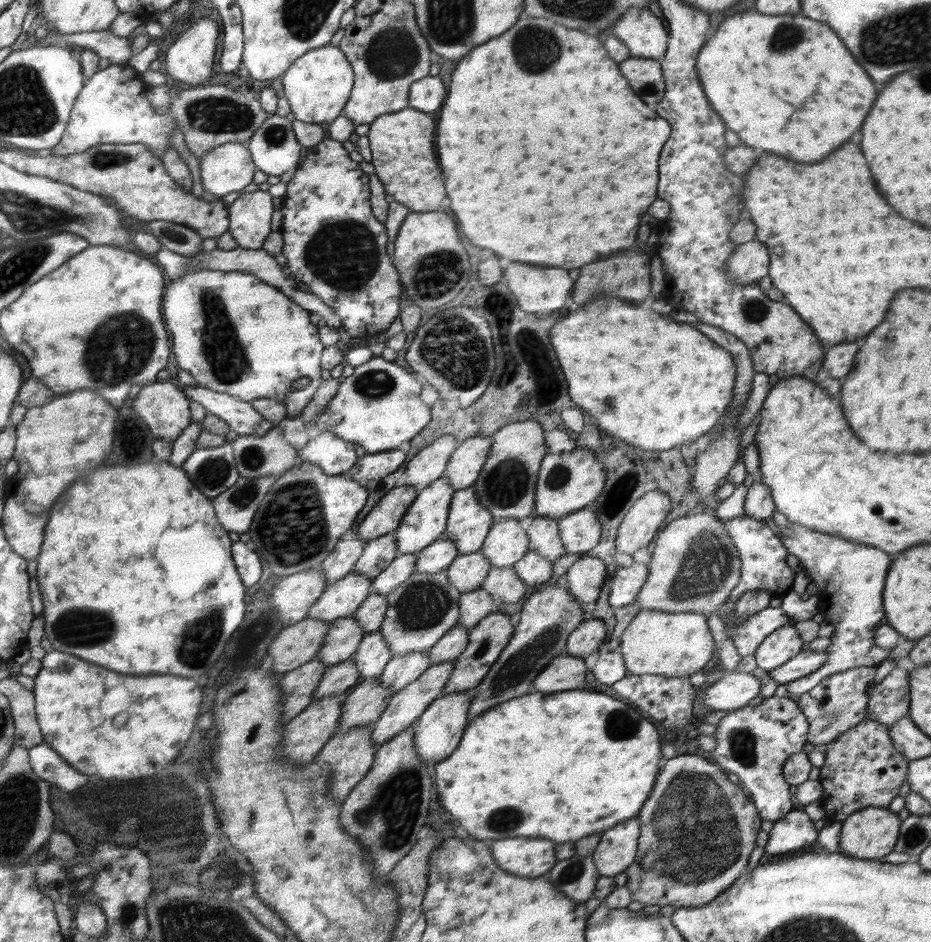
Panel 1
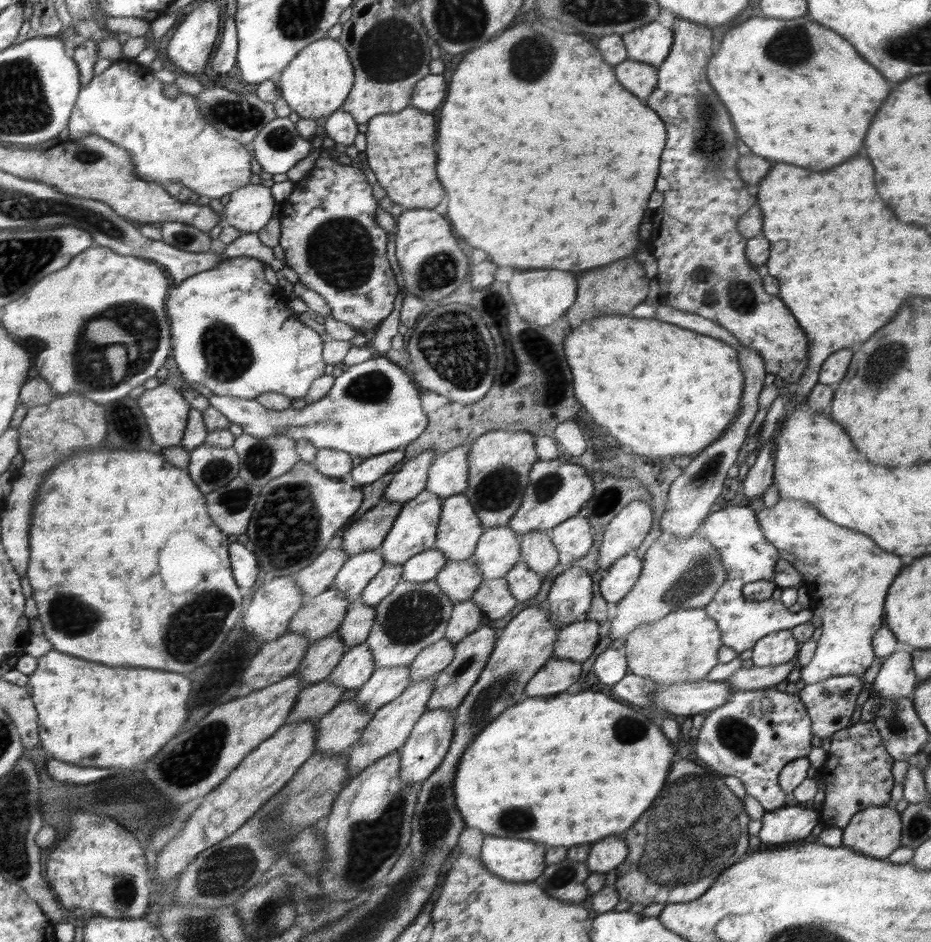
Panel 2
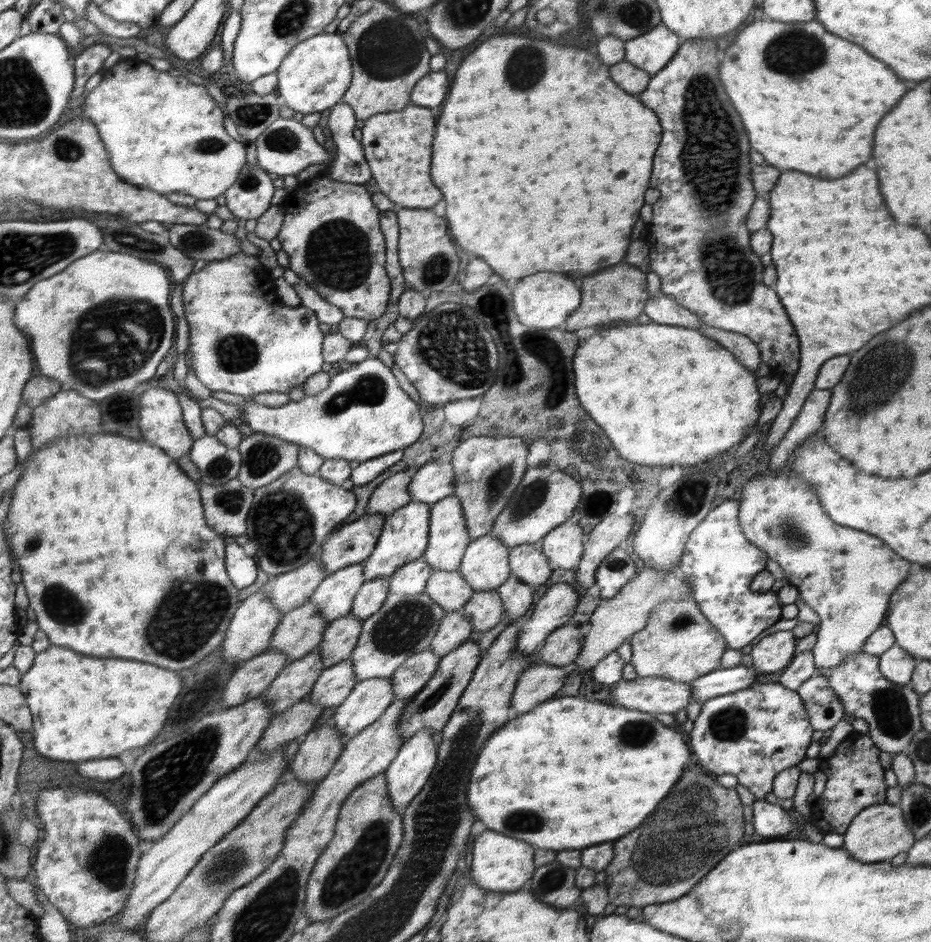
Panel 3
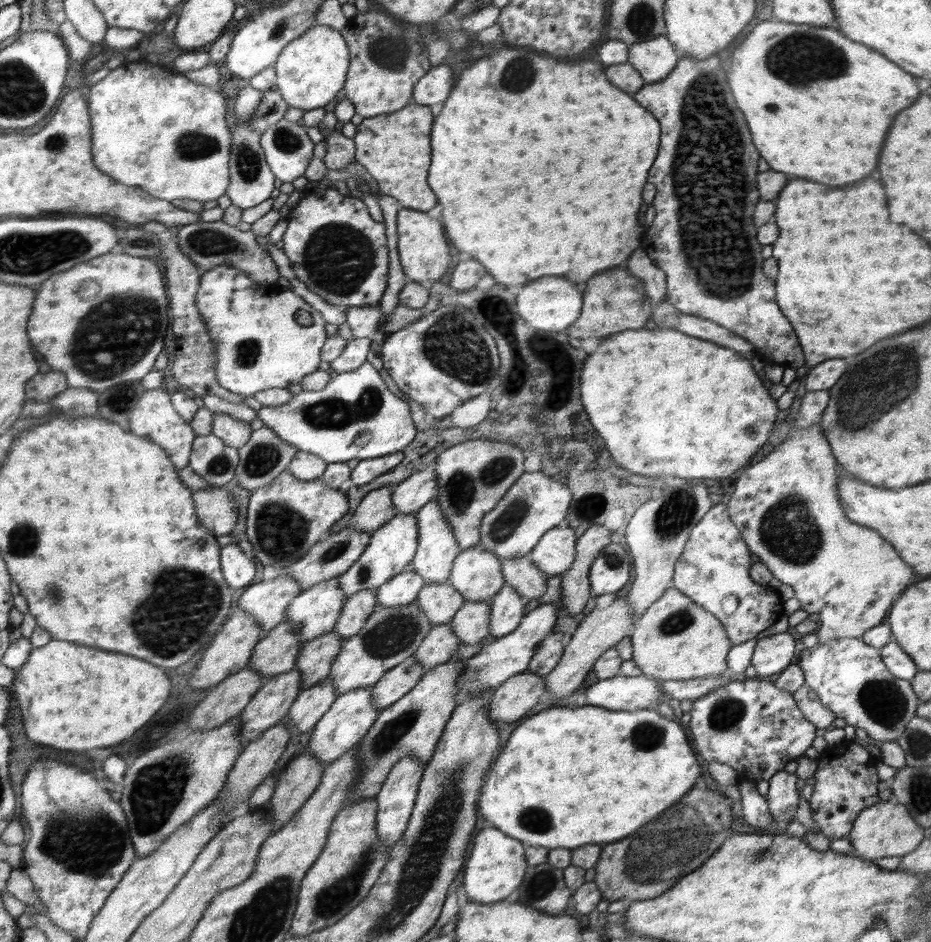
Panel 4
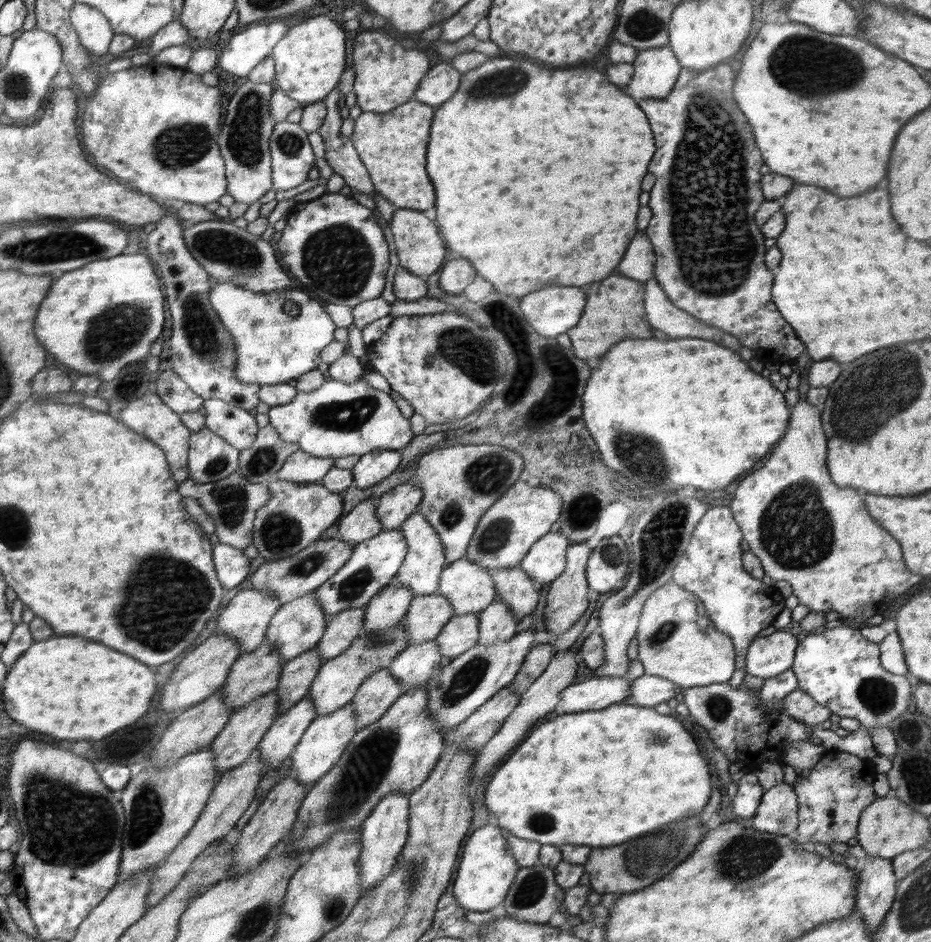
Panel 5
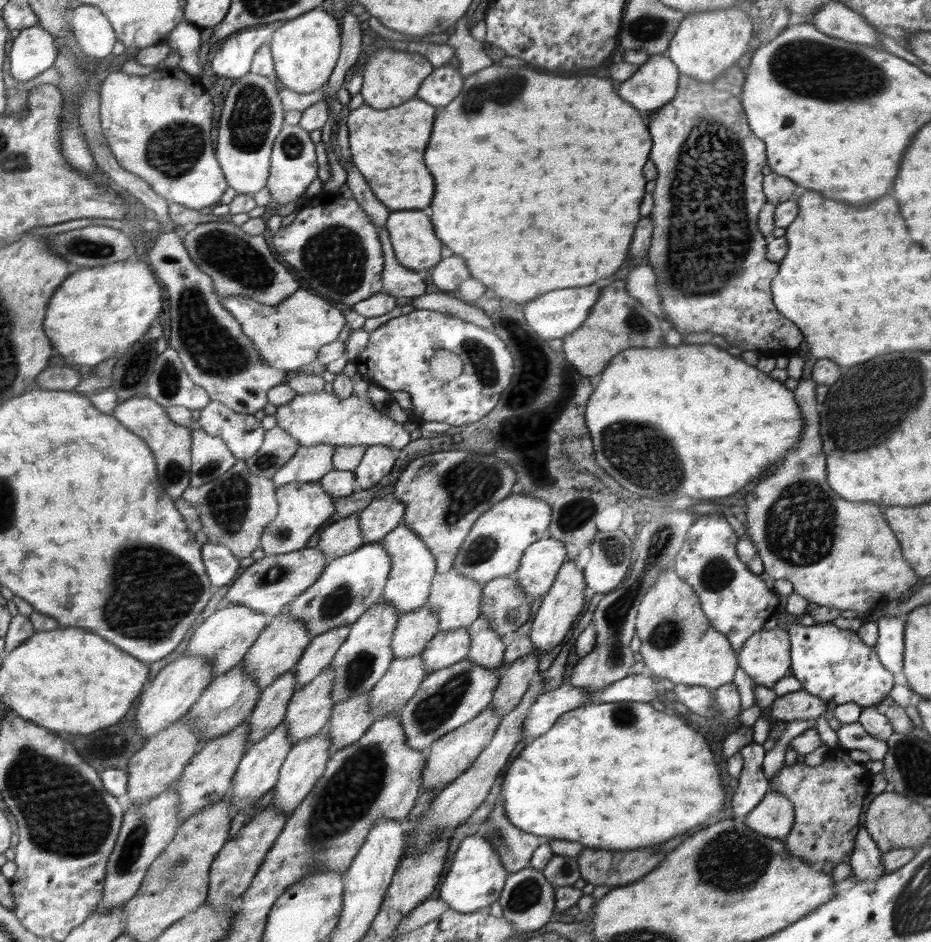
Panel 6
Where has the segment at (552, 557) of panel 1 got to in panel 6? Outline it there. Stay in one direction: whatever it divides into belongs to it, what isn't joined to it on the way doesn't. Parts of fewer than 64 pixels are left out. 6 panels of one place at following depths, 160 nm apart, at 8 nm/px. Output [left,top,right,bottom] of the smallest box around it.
[479,575,530,637]

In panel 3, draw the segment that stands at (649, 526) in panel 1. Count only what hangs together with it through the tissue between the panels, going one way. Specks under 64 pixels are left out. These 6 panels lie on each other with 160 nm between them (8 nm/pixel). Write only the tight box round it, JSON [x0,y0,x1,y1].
[576,513,637,588]

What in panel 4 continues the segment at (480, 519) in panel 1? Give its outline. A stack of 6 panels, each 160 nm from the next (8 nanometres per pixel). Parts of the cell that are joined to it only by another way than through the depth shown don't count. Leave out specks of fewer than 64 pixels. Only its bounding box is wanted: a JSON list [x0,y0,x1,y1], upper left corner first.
[409,499,462,584]

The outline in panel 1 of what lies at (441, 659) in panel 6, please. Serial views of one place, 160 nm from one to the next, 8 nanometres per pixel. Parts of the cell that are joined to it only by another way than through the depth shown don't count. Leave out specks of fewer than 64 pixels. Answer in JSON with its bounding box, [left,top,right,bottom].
[481,567,527,605]

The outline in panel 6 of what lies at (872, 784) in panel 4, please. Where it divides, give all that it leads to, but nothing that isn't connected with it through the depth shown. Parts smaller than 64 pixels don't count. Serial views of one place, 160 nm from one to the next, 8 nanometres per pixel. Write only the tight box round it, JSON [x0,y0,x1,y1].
[770,753,873,869]

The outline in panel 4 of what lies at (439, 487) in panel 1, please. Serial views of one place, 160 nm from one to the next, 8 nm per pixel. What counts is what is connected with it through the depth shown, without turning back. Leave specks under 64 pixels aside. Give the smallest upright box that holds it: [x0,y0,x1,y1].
[339,513,419,600]

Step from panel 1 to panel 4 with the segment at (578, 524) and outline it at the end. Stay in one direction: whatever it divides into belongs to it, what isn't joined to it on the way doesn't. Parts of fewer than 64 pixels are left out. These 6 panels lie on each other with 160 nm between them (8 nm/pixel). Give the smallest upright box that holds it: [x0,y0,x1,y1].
[528,525,577,576]

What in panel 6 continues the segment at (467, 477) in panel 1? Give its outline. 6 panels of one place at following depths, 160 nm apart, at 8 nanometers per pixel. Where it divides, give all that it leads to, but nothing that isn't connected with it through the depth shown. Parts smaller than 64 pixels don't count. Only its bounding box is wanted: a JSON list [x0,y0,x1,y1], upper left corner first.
[359,494,405,543]

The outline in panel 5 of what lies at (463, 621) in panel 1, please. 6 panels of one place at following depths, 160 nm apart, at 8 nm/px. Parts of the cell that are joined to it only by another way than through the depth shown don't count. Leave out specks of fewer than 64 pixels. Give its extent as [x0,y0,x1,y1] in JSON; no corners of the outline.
[387,639,442,693]

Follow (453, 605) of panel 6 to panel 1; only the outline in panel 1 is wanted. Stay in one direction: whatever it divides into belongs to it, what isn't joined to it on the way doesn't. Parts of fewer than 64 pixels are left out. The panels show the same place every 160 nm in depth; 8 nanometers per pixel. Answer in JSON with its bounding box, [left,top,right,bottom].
[481,518,530,567]

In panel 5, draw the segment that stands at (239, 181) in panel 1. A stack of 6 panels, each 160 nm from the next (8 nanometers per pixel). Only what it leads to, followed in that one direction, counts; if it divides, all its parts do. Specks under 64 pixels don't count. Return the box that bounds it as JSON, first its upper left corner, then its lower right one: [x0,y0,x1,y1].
[82,60,226,206]

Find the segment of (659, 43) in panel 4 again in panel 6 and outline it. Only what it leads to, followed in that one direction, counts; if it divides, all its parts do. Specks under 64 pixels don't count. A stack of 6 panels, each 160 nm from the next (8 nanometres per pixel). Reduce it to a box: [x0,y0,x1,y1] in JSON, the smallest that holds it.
[618,53,680,116]

